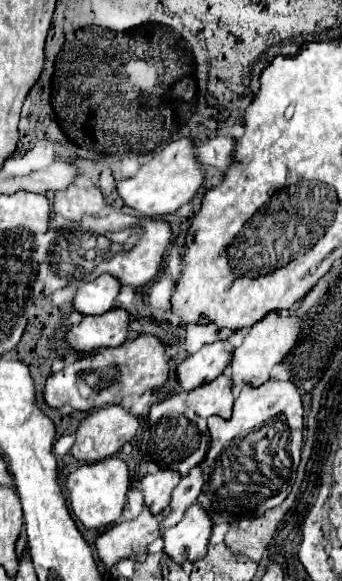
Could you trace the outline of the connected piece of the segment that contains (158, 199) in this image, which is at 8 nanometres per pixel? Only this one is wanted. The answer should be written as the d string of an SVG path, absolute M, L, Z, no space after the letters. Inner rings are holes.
M176 139L168 145L164 145L146 165L140 167L140 171L124 181L116 183L116 191L126 207L136 209L144 217L156 219L162 215L170 215L176 209L180 209L184 203L188 203L198 187L202 185L204 173L202 165L194 157L194 143L192 139ZM192 175L192 181L190 181Z

